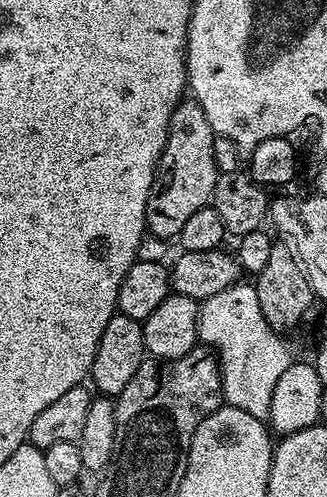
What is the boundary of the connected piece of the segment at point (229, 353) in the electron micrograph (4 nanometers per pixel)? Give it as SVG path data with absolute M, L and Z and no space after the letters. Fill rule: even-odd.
M241 280L235 286L227 286L218 296L200 303L200 342L211 348L219 361L223 401L264 420L271 415L278 379L292 366L294 355L280 339L283 337L266 324L256 287L249 283L247 286L246 282Z

